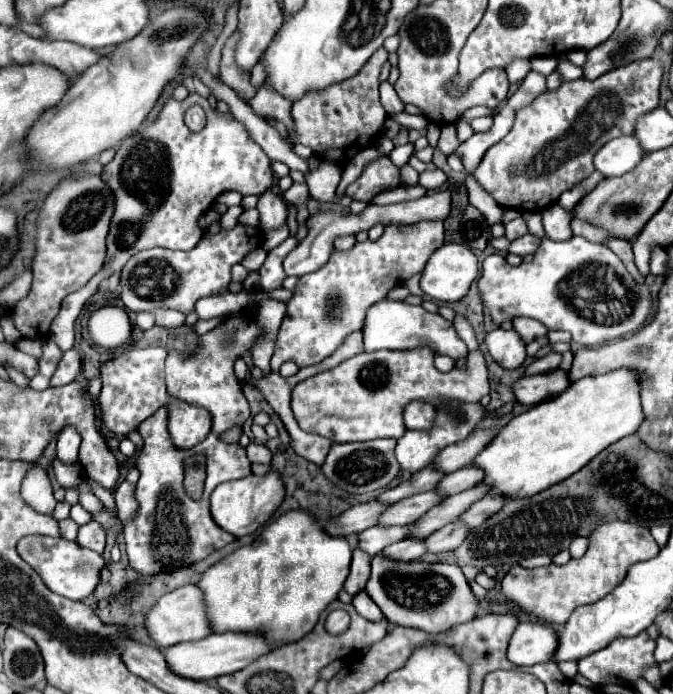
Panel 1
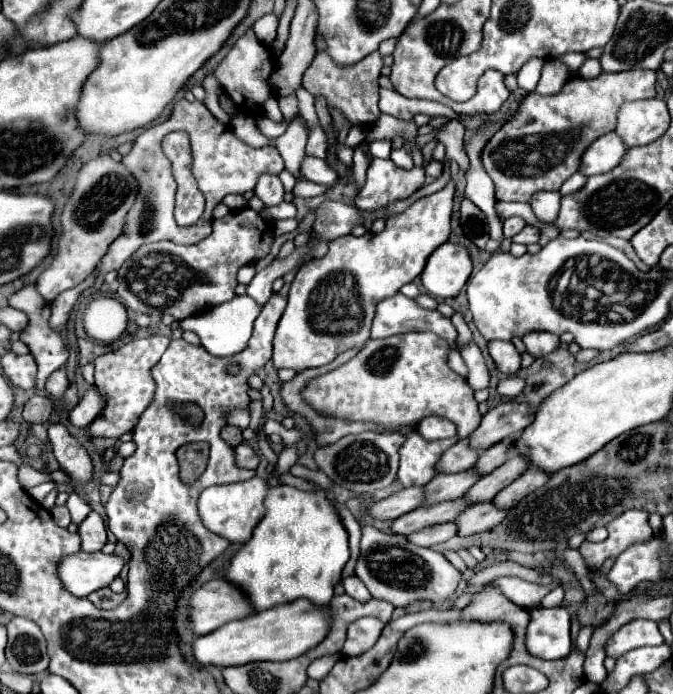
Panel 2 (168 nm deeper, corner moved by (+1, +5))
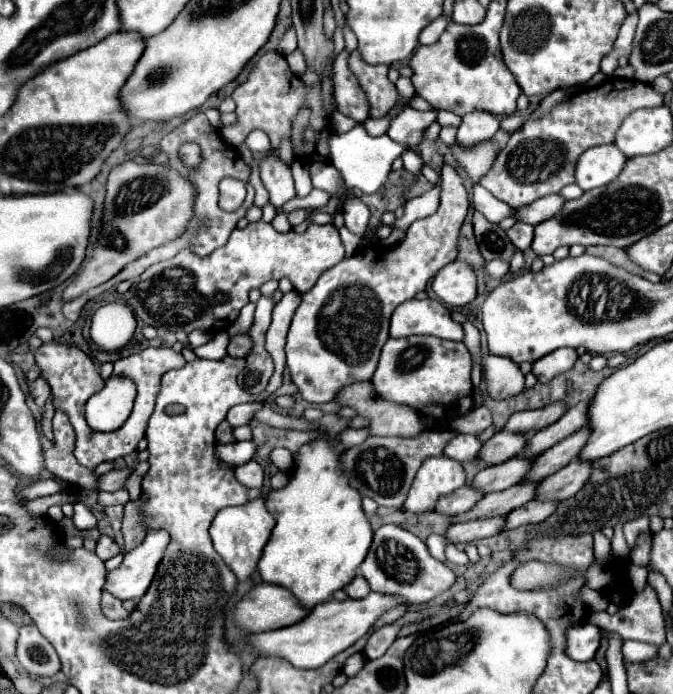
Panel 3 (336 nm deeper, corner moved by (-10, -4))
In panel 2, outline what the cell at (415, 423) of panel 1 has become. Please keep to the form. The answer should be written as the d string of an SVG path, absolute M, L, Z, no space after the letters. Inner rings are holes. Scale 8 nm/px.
M429 415L429 417L423 417L419 423L417 423L417 431L433 441L433 439L445 439L445 437L453 437L457 431L455 431L455 425L445 419L445 417L437 417L437 415Z

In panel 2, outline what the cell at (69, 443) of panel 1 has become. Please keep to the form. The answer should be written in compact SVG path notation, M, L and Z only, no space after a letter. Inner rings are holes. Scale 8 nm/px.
M89 389L85 391L85 395L81 397L79 405L69 413L69 421L73 427L87 427L103 409L103 397L99 395L97 389Z

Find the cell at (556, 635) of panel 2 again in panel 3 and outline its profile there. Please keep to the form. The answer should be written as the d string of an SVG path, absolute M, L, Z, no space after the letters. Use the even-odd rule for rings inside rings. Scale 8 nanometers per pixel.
M582 622L568 630L566 652L574 660L594 660L594 654L600 648L600 638L602 638L602 630L596 624Z

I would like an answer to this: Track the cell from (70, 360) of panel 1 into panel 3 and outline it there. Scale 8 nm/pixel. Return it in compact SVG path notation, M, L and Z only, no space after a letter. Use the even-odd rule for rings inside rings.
M58 410L54 416L54 446L52 450L46 450L46 470L76 490L98 490L100 476L76 460L74 444L74 428L70 426L68 416Z

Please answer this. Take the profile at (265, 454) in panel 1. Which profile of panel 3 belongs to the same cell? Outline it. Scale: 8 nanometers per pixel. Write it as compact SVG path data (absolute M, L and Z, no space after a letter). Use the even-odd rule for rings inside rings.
M254 460L238 466L234 470L234 474L236 474L236 480L240 484L248 486L248 488L260 488L262 486L262 480L264 480L264 472L262 472L262 468Z

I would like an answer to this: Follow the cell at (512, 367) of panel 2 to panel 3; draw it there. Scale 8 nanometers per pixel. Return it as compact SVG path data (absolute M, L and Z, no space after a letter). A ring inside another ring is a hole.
M488 356L484 362L484 380L492 400L506 400L524 390L524 374L510 358Z

